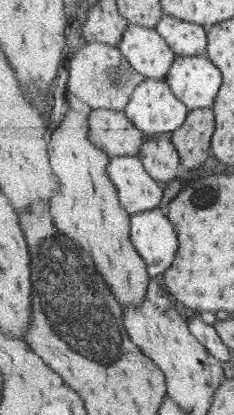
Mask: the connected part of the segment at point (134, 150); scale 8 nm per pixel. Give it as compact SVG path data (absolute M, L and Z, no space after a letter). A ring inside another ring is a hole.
M92 109L88 116L89 138L111 158L138 156L145 134L134 126L125 111Z

